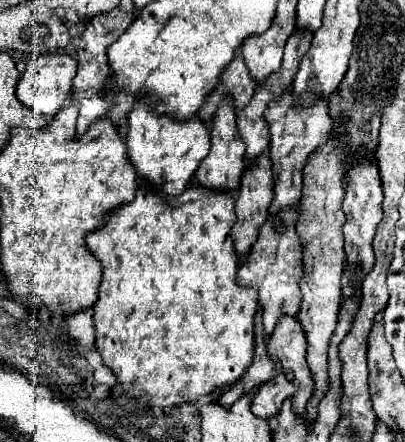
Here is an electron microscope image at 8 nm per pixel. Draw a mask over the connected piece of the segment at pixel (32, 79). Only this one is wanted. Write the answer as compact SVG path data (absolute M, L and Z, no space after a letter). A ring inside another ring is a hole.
M44 53L32 58L26 65L26 69L16 85L16 97L28 105L30 109L38 111L44 117L54 117L62 107L66 97L72 91L72 79L76 75L78 61L70 55L60 53Z

